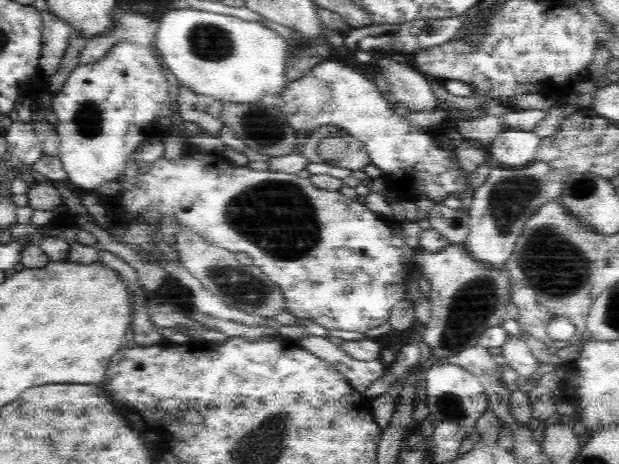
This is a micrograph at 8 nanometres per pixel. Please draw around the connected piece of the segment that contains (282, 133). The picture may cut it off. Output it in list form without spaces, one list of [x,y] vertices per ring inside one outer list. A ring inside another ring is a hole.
[[[225,102],[219,118],[224,125],[230,127],[236,137],[239,137],[253,151],[257,151],[269,157],[279,157],[300,151],[297,142],[300,136],[295,129],[289,126],[285,112],[277,107],[265,107],[261,103],[235,103]]]

